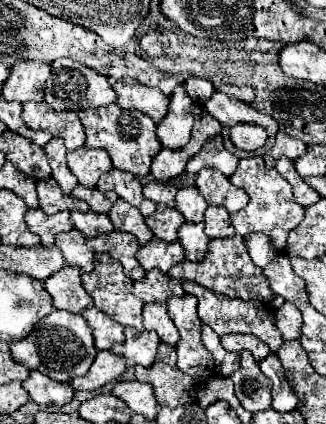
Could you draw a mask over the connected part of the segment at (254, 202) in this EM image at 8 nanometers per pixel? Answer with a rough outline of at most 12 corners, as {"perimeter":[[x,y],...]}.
{"perimeter":[[262,157],[230,177],[250,195],[230,215],[236,233],[266,233],[282,251],[304,219],[292,187]]}

